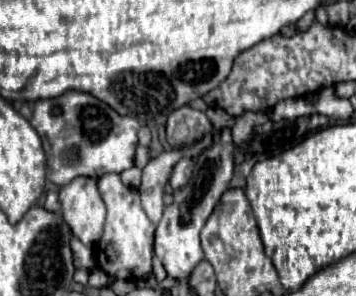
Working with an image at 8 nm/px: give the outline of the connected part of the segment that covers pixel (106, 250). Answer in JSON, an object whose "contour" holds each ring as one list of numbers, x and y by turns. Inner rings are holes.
{"contour":[[107,174,101,176,99,182,99,194,107,206,107,222,103,238,99,240,97,252,97,266,107,272,109,276,121,278,121,280,141,280,143,276,153,272,153,222,147,218,147,214,141,208,139,192,133,188,127,188,121,182,119,174]]}

